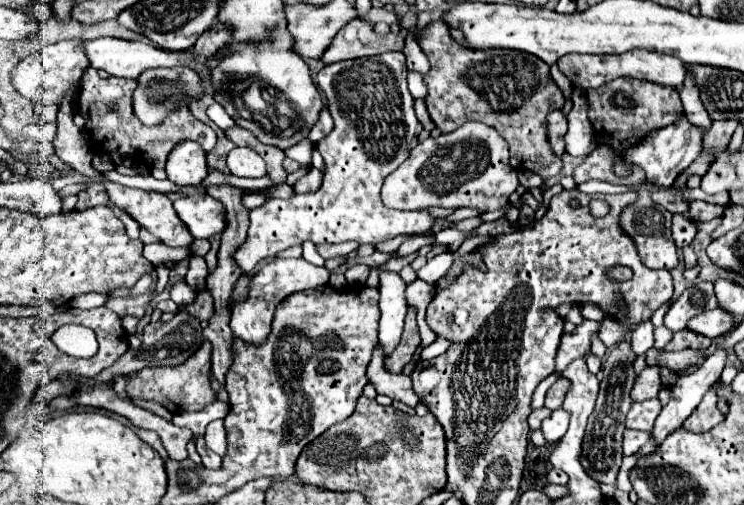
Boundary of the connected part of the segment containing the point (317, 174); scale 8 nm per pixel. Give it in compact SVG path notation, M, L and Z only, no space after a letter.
M311 167L297 183L295 183L295 193L313 193L321 187L321 177L323 173L315 167Z

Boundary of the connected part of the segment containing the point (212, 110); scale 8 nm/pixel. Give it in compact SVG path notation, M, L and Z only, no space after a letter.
M213 103L207 107L207 117L217 125L217 127L233 127L233 119L229 119L229 115L223 111L223 107L219 107L219 103Z

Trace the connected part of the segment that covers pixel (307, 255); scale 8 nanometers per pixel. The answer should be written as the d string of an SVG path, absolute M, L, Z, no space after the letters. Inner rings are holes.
M311 241L303 242L303 258L315 266L324 266L325 260L317 252L316 246Z

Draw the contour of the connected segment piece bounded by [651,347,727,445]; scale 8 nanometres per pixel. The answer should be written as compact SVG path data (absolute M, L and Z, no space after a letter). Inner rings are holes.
M719 347L713 351L713 355L707 357L703 367L685 377L679 377L679 381L673 385L671 401L661 409L651 431L651 439L655 441L655 445L661 445L669 433L673 433L685 423L685 419L695 411L703 395L709 391L709 387L719 381L725 363L727 349Z

